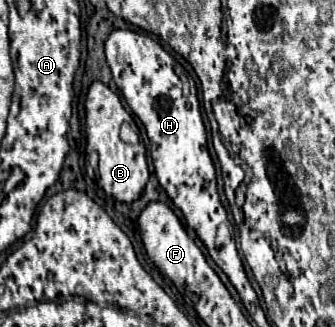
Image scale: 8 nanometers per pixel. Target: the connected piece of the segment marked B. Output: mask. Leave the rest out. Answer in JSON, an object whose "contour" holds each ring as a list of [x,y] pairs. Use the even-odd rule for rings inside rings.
{"contour":[[[94,81],[86,95],[86,145],[90,151],[98,151],[98,155],[100,155],[98,185],[104,189],[106,195],[114,197],[116,201],[132,203],[142,195],[142,191],[148,183],[150,171],[148,171],[145,144],[139,141],[138,145],[126,145],[118,137],[120,125],[124,121],[132,121],[132,117],[124,109],[120,97],[114,91],[110,91],[110,87],[106,87],[104,83]]]}

